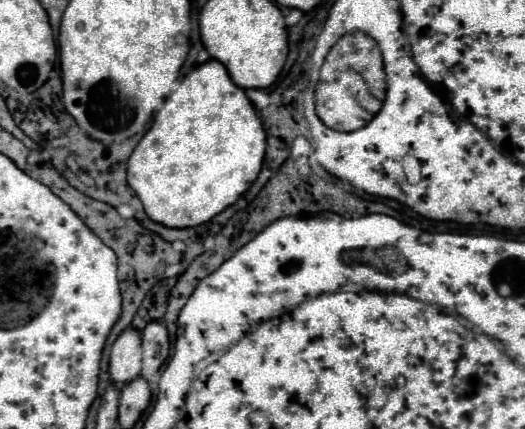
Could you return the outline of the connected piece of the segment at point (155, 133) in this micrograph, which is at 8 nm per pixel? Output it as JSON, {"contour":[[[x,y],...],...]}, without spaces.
{"contour":[[[208,60],[200,66],[196,66],[192,72],[188,72],[184,76],[184,80],[180,82],[180,86],[168,96],[164,108],[156,114],[150,130],[144,134],[144,138],[138,142],[138,146],[134,148],[132,156],[128,158],[128,186],[136,192],[136,196],[140,198],[142,206],[144,206],[144,212],[146,216],[152,220],[152,222],[158,222],[166,228],[192,228],[192,226],[198,226],[198,224],[204,224],[208,220],[212,220],[216,214],[220,214],[224,208],[232,206],[250,186],[252,182],[258,178],[258,172],[262,168],[262,160],[264,160],[264,150],[266,150],[266,132],[258,114],[256,114],[256,108],[252,106],[252,102],[248,100],[248,96],[244,94],[242,88],[238,88],[226,68],[218,62],[218,60]]]}

